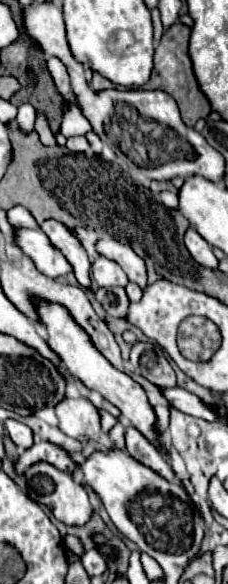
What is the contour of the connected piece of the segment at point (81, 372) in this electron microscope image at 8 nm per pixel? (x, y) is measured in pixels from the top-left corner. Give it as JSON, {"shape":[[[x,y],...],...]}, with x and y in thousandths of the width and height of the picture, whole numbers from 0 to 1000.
{"shape":[[[132,509],[132,515],[167,536],[175,557],[211,570],[211,594],[263,611],[263,618],[289,625],[289,632],[325,646],[342,646],[386,666],[430,670],[456,683],[474,683],[491,693],[509,693],[535,704],[535,714],[553,714],[605,738],[623,738],[675,762],[693,762],[684,738],[675,738],[684,714],[649,690],[632,666],[570,642],[553,642],[544,635],[518,635],[500,625],[482,625],[482,618],[465,618],[465,611],[412,594],[395,574],[325,550],[325,543],[307,539],[307,533],[289,526],[272,526],[263,519],[175,512],[175,509]]]}

